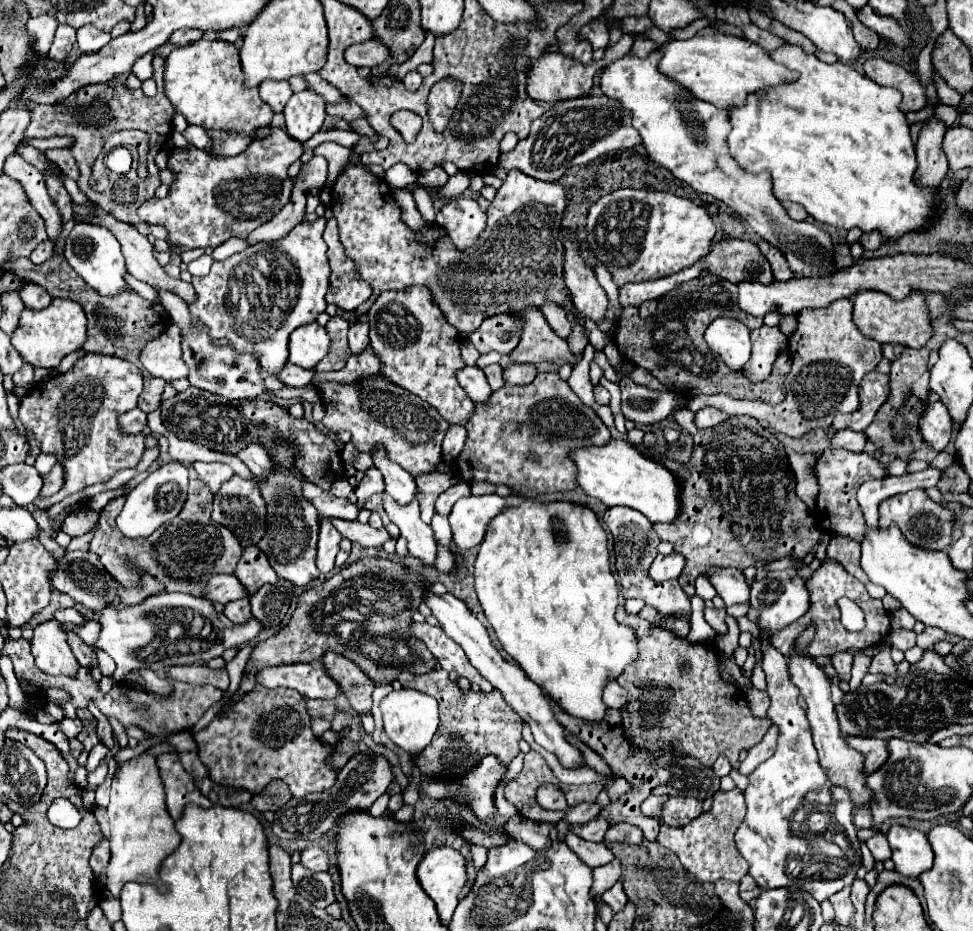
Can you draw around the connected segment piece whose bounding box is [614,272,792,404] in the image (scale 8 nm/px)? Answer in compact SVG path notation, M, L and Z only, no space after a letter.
M704 272L702 276L676 286L672 292L664 294L664 304L660 312L642 320L638 308L624 308L614 342L626 360L636 366L646 368L654 378L658 378L670 392L676 392L684 398L694 398L698 394L728 394L738 400L762 400L768 404L780 404L784 400L784 380L790 372L792 358L790 354L780 354L772 366L768 380L750 382L744 370L730 370L720 356L710 352L704 344L704 328L718 316L730 316L736 320L752 320L750 314L744 314L736 304L736 286L728 280Z

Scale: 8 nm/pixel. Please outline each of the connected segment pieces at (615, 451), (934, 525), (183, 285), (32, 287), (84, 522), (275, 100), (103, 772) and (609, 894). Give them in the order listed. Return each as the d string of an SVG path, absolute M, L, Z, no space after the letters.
M622 438L610 440L606 446L588 446L572 452L578 466L580 488L600 498L606 506L628 506L642 512L652 524L670 524L680 516L682 508L682 482L660 462L644 456Z
M910 490L906 494L896 494L886 498L880 504L880 526L888 528L890 524L898 524L902 534L910 540L910 544L928 550L944 550L952 542L952 520L954 514L932 502L924 490Z
M100 208L96 212L98 212L100 220L92 220L92 222L106 226L116 238L120 238L122 252L124 252L124 258L128 264L128 272L136 280L146 282L154 288L164 288L164 290L176 292L178 296L184 296L184 300L188 300L188 304L196 302L196 292L194 292L192 284L188 284L184 280L174 280L164 272L164 268L154 258L154 246L146 240L146 236L142 236L130 224L124 224L120 220L116 220L114 216L108 216L108 212L104 212Z
M26 284L20 290L20 298L22 298L24 306L30 310L44 310L52 302L46 288L40 288L38 284Z
M88 510L88 514L70 514L64 524L62 524L62 530L70 536L82 536L86 534L88 530L92 530L92 526L96 524L98 520L98 512L94 510Z
M266 82L266 84L260 84L260 96L266 104L272 106L274 112L282 112L284 110L284 104L288 102L288 98L292 96L292 86L290 82Z
M102 761L94 772L88 773L88 783L91 785L99 786L105 781L107 774L108 765L105 761Z
M616 882L610 890L606 890L606 892L604 892L604 896L602 896L602 900L604 900L606 904L610 904L614 912L618 912L618 908L622 908L622 906L626 904L626 900L628 900L628 898L626 898L626 894L624 894L622 882Z

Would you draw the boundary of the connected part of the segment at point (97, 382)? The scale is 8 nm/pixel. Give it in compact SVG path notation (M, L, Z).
M86 354L72 370L66 374L58 374L48 382L38 382L32 390L20 400L18 418L26 430L34 434L40 442L40 450L44 454L54 454L58 464L64 468L64 486L60 492L48 498L37 497L33 503L42 511L47 511L52 505L62 501L66 496L80 492L86 486L108 482L116 472L126 468L136 468L144 454L144 434L126 434L122 432L118 418L136 408L138 396L142 392L142 372L128 360L116 356L102 356L102 354Z

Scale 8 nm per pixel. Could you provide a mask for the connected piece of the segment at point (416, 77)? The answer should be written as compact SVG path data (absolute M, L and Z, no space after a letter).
M412 70L412 72L408 72L406 76L404 76L404 86L406 86L406 90L410 90L410 92L416 92L418 88L420 88L420 84L422 84L422 76L416 72L416 70Z

